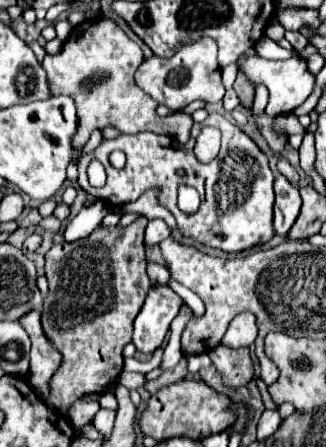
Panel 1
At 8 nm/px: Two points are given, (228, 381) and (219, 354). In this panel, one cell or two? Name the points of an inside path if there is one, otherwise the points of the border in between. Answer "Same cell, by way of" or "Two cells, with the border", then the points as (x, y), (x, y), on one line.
Same cell, by way of (227, 366)

